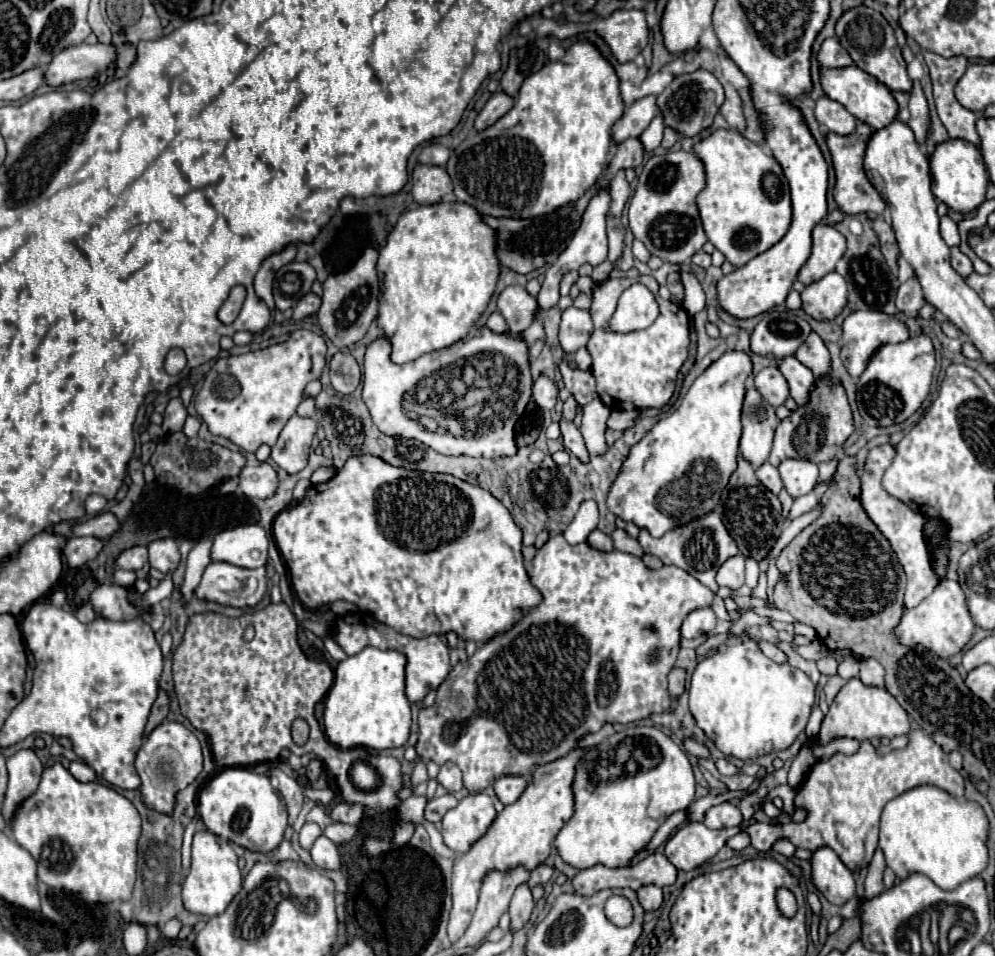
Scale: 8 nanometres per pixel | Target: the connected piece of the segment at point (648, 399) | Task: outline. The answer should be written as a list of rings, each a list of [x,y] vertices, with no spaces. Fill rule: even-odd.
[[[640,275],[636,279],[608,277],[606,281],[594,285],[590,315],[594,321],[594,333],[592,333],[586,349],[592,355],[590,371],[596,379],[596,393],[602,399],[602,403],[616,411],[664,407],[674,393],[678,371],[688,357],[688,345],[690,345],[688,313],[682,309],[682,305],[664,301],[662,297],[658,297],[658,283],[650,275]],[[632,283],[644,283],[654,293],[654,297],[660,305],[660,315],[644,331],[634,331],[634,333],[626,333],[626,335],[608,333],[606,323],[616,311],[618,297]]]

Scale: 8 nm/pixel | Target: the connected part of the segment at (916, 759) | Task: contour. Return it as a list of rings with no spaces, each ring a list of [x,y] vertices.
[[[922,729],[908,733],[908,745],[904,749],[894,749],[882,757],[864,741],[856,755],[836,753],[810,769],[794,801],[808,811],[806,821],[754,823],[746,833],[752,839],[752,847],[760,853],[768,853],[778,839],[788,839],[800,849],[816,851],[820,847],[830,847],[850,871],[858,871],[870,863],[878,847],[878,823],[884,805],[916,785],[936,785],[954,797],[964,795],[964,777],[950,767],[948,753],[944,753],[928,733],[922,733]]]

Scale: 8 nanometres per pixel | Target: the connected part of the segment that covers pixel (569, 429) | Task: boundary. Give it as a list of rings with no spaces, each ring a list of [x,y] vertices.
[[[560,421],[560,429],[562,429],[562,441],[564,441],[564,449],[568,453],[572,453],[574,457],[580,459],[580,463],[588,463],[590,461],[590,455],[586,451],[586,445],[584,445],[584,439],[578,431],[578,427],[570,421]]]

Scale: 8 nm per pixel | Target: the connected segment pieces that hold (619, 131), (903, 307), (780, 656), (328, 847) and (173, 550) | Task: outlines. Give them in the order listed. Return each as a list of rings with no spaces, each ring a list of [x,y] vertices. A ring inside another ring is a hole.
[[[646,95],[638,101],[634,101],[630,107],[626,107],[624,115],[612,125],[612,141],[614,145],[620,145],[624,139],[632,135],[642,135],[642,131],[650,125],[654,115],[658,115],[656,95]]]
[[[912,277],[906,283],[900,285],[898,289],[898,297],[896,297],[896,307],[898,311],[902,311],[904,315],[908,313],[916,313],[922,305],[924,305],[924,297],[922,297],[922,287],[918,285],[918,279]]]
[[[760,641],[760,647],[762,647],[762,651],[764,651],[770,659],[774,659],[774,661],[778,661],[778,663],[784,663],[784,661],[786,661],[784,653],[782,653],[778,647],[774,647],[774,645],[766,643],[766,641]]]
[[[320,835],[314,841],[310,855],[312,855],[312,861],[316,863],[316,867],[320,867],[320,869],[340,869],[340,853],[326,835]]]
[[[162,539],[152,541],[148,545],[150,551],[150,567],[162,571],[162,573],[174,573],[180,563],[180,551],[174,539]]]

